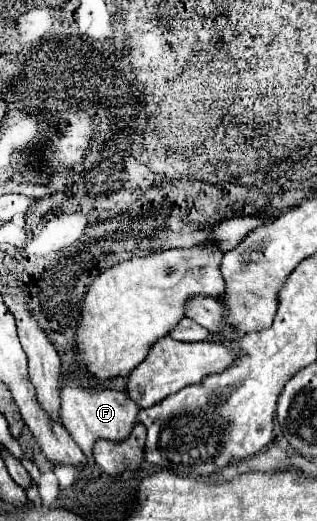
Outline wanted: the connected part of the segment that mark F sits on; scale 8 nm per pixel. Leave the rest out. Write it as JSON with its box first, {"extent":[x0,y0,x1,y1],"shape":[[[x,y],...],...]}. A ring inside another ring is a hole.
{"extent":[61,381,139,469],"shape":[[[63,381],[61,387],[61,419],[63,427],[69,431],[69,435],[75,439],[75,443],[81,447],[81,451],[87,455],[89,465],[93,469],[93,445],[99,439],[105,441],[125,441],[125,437],[131,433],[133,425],[137,423],[139,405],[131,401],[125,393],[115,389],[89,389],[81,387],[77,381]]]}

